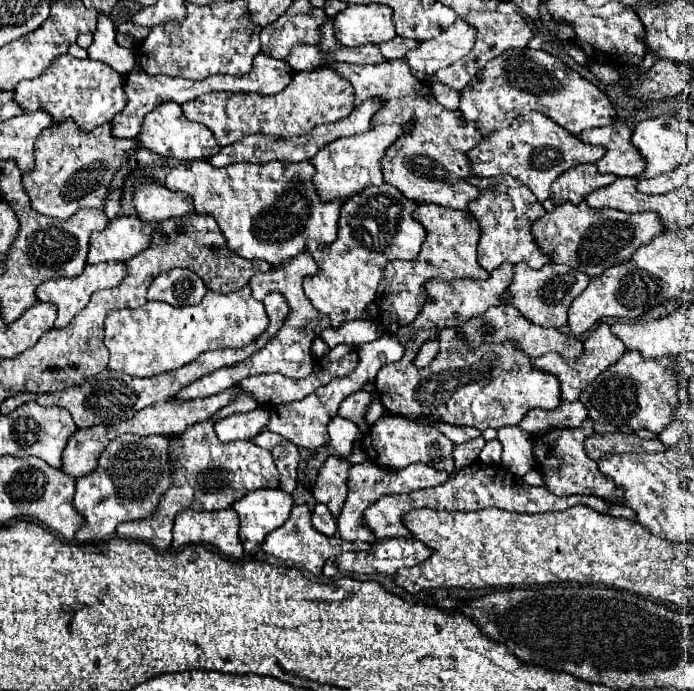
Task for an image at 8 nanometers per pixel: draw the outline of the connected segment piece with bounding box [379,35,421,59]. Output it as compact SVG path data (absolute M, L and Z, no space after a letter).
M395 37L393 41L385 41L379 45L381 49L381 55L385 59L397 59L397 57L405 57L405 53L409 49L415 49L421 41L413 41L413 39L407 39L407 37Z

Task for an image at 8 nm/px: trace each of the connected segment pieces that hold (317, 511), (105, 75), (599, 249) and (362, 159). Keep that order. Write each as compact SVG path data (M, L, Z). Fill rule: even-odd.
M317 505L313 509L313 519L311 519L313 527L323 533L323 535L335 535L337 533L337 525L335 525L335 517L329 513L329 509L325 509L325 505Z
M67 55L55 57L49 69L37 79L25 79L15 87L15 101L27 111L33 113L43 109L53 117L55 123L71 117L83 131L93 131L103 123L111 123L121 109L125 109L125 89L121 85L123 75L111 69L107 63L93 59L77 59Z
M583 201L579 205L557 205L551 213L545 213L539 221L535 221L531 231L541 249L553 253L553 263L565 263L589 277L599 277L605 269L627 261L639 245L651 243L665 231L665 227L653 211L625 213L619 209L593 209Z
M377 125L371 127L367 133L337 139L333 143L327 143L323 149L317 151L317 155L311 159L315 165L317 173L313 175L313 183L317 187L317 193L323 201L333 201L333 199L345 199L351 197L353 193L359 193L363 187L369 185L383 185L383 169L381 169L381 159L385 157L385 151L401 133L409 133L413 127L409 125Z

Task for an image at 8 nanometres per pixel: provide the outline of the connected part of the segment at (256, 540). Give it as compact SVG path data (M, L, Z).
M259 489L235 501L233 509L239 515L239 539L245 553L259 547L271 531L279 529L289 519L291 507L293 497L281 489Z

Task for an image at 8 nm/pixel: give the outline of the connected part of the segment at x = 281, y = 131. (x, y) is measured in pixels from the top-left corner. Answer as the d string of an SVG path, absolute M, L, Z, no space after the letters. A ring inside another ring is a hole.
M331 67L313 71L301 71L293 75L293 81L275 95L259 97L259 93L209 93L183 105L183 113L189 121L197 121L215 133L221 147L239 141L249 133L265 133L277 137L299 137L313 127L333 123L347 117L353 111L353 89Z

